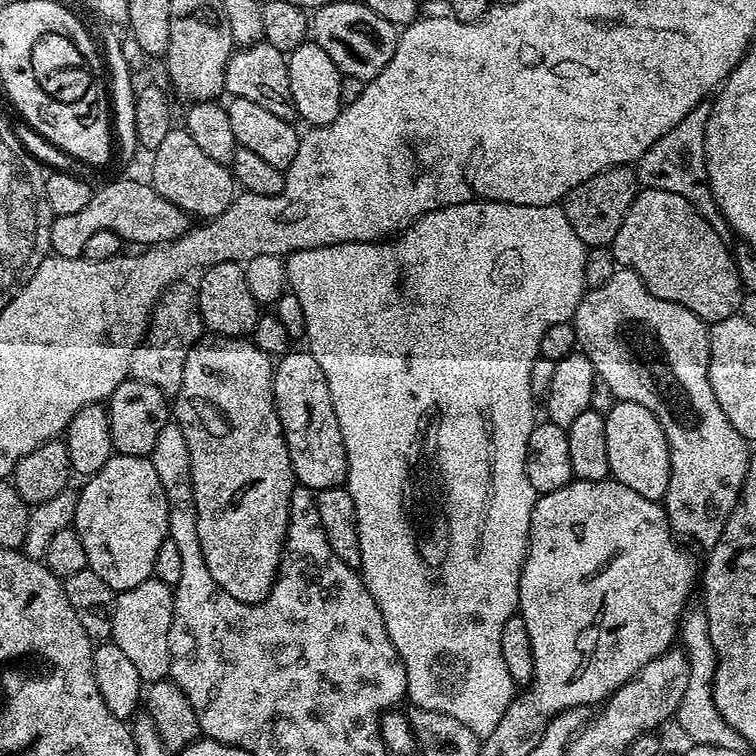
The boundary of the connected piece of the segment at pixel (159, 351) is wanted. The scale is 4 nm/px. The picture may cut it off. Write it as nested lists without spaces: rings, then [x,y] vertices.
[[[177,282],[163,292],[152,310],[146,342],[142,342],[132,355],[131,379],[150,382],[158,386],[165,396],[175,397],[182,386],[182,370],[190,350],[205,335],[204,319],[200,317],[200,297],[197,289],[188,282]]]

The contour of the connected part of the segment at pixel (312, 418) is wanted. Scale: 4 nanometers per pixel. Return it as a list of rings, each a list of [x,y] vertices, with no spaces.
[[[289,350],[285,356],[279,357],[272,369],[272,389],[278,418],[284,427],[292,472],[296,476],[297,485],[305,488],[339,488],[348,479],[348,459],[342,442],[342,430],[338,430],[338,418],[334,414],[334,402],[330,402],[330,386],[326,386],[326,374],[322,374],[322,366],[314,362],[311,354],[306,350],[296,351]]]

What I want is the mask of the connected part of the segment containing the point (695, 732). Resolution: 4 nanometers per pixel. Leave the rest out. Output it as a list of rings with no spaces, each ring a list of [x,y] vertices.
[[[692,606],[685,611],[680,621],[678,640],[688,658],[688,677],[686,678],[686,694],[682,694],[682,702],[674,717],[675,723],[680,723],[681,730],[689,736],[692,744],[722,746],[726,750],[738,750],[743,753],[746,745],[742,734],[738,734],[738,730],[728,725],[726,718],[722,718],[714,702],[712,683],[716,673],[716,655],[714,646],[710,642],[708,616],[704,613],[703,607]]]

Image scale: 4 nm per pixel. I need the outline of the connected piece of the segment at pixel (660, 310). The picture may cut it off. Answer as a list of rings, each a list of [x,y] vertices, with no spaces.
[[[629,268],[617,270],[610,278],[610,282],[606,282],[606,286],[588,288],[583,298],[578,302],[576,312],[573,314],[570,323],[572,329],[576,332],[579,351],[583,352],[586,358],[590,358],[599,383],[603,387],[605,384],[613,392],[613,397],[616,400],[638,402],[638,406],[646,406],[646,410],[650,410],[658,418],[658,426],[662,426],[670,450],[670,486],[666,490],[662,501],[662,507],[668,513],[668,525],[672,527],[672,531],[677,537],[685,536],[686,539],[701,544],[704,550],[711,550],[718,542],[734,506],[740,501],[740,491],[744,485],[746,470],[748,469],[750,455],[750,449],[748,448],[750,448],[750,444],[749,441],[742,438],[742,434],[738,434],[738,430],[734,430],[734,426],[730,426],[730,418],[726,418],[726,414],[722,414],[722,406],[718,406],[718,398],[714,398],[714,390],[710,390],[710,378],[708,377],[708,363],[710,362],[709,325],[700,320],[698,314],[686,310],[686,306],[678,306],[678,302],[666,302],[662,298],[650,294],[650,290],[638,278],[638,274],[634,274]]]

